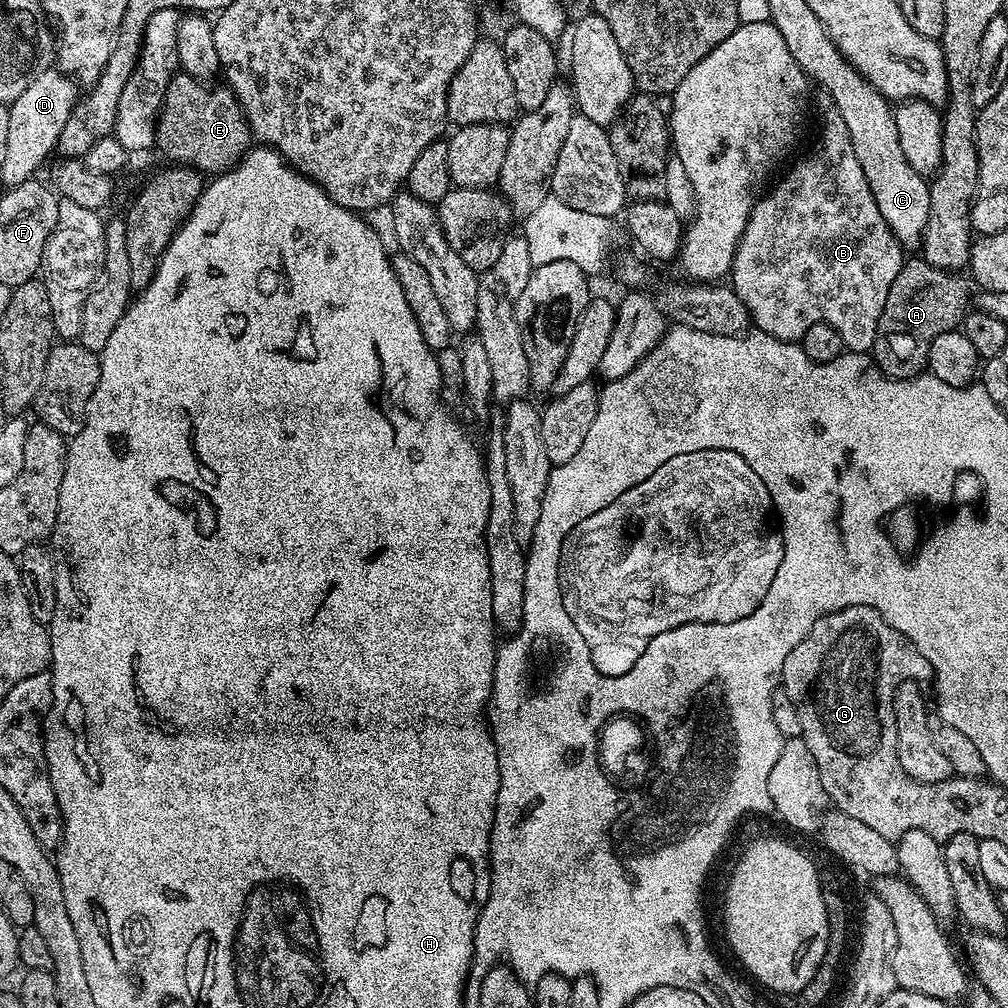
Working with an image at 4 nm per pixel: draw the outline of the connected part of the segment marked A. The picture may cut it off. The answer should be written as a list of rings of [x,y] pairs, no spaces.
[[[912,258],[905,259],[904,264],[898,270],[898,278],[894,278],[894,286],[890,286],[890,294],[886,294],[886,306],[882,306],[882,318],[878,318],[876,340],[870,349],[871,355],[876,361],[876,365],[878,365],[886,375],[898,380],[911,380],[912,377],[921,375],[921,373],[925,371],[928,363],[928,347],[930,346],[930,342],[934,342],[934,338],[938,338],[938,334],[954,332],[961,327],[962,321],[970,308],[970,305],[968,305],[968,284],[970,288],[969,277],[960,272],[947,272],[938,266],[930,266],[930,262],[926,262],[922,258],[916,258],[916,260],[912,260]]]

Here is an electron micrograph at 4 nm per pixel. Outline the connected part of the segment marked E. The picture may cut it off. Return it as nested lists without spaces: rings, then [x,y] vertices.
[[[177,74],[173,78],[170,86],[166,86],[160,117],[156,120],[155,147],[160,148],[162,155],[169,156],[169,161],[186,164],[201,174],[219,174],[231,170],[244,157],[248,149],[253,147],[254,137],[252,127],[249,126],[246,114],[232,89],[227,86],[208,87],[212,86],[203,80],[195,80],[193,76]]]

